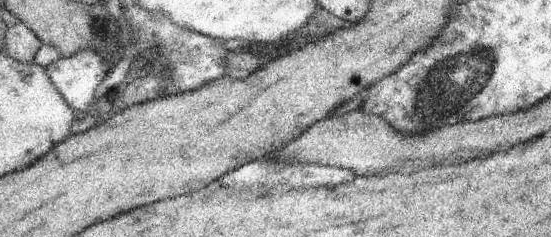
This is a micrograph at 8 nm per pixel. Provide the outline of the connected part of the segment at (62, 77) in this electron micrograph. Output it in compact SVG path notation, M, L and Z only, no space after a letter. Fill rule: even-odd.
M81 50L69 57L60 56L52 64L46 66L49 77L54 81L55 87L66 98L66 102L74 111L87 111L95 107L95 91L99 83L105 79L105 75L111 71L111 68L121 61L121 55L114 58L105 56L97 50ZM90 107L90 108L89 108Z

